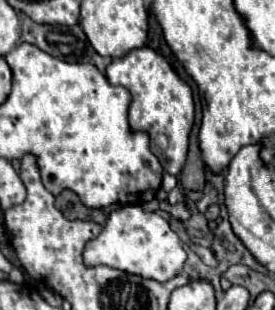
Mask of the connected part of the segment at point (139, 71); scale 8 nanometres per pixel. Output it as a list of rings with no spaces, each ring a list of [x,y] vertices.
[[[135,48],[127,56],[113,60],[105,76],[111,84],[125,86],[133,100],[129,106],[129,126],[131,130],[143,130],[151,136],[151,150],[161,160],[165,172],[179,176],[187,158],[189,132],[193,126],[193,96],[187,82],[183,82],[171,64],[153,48]]]

